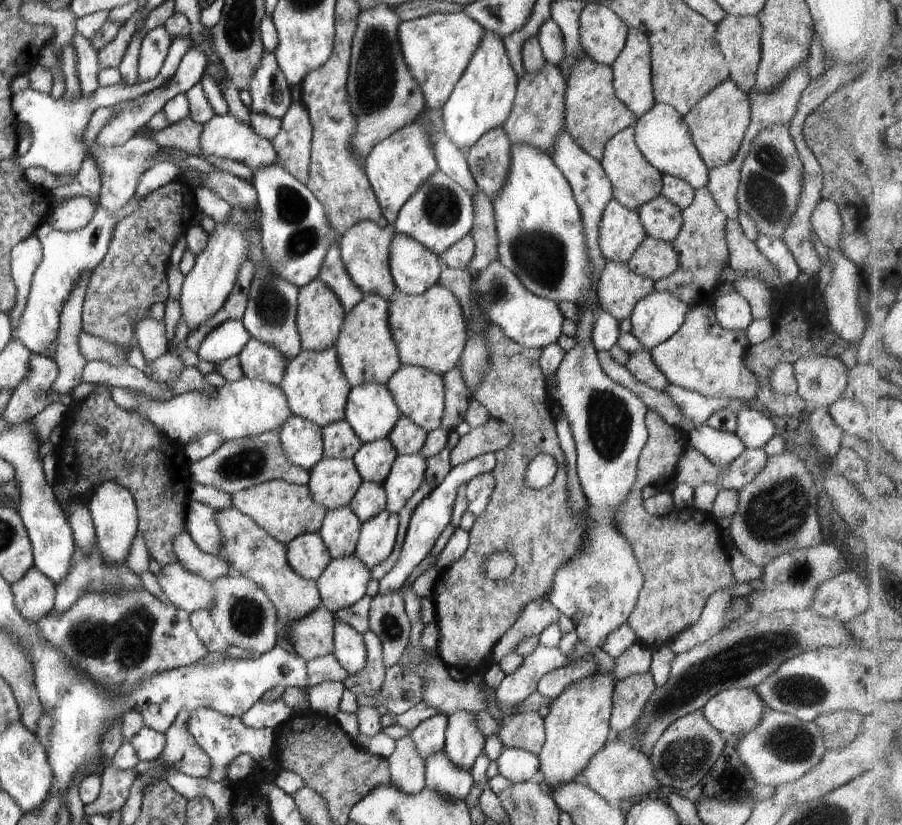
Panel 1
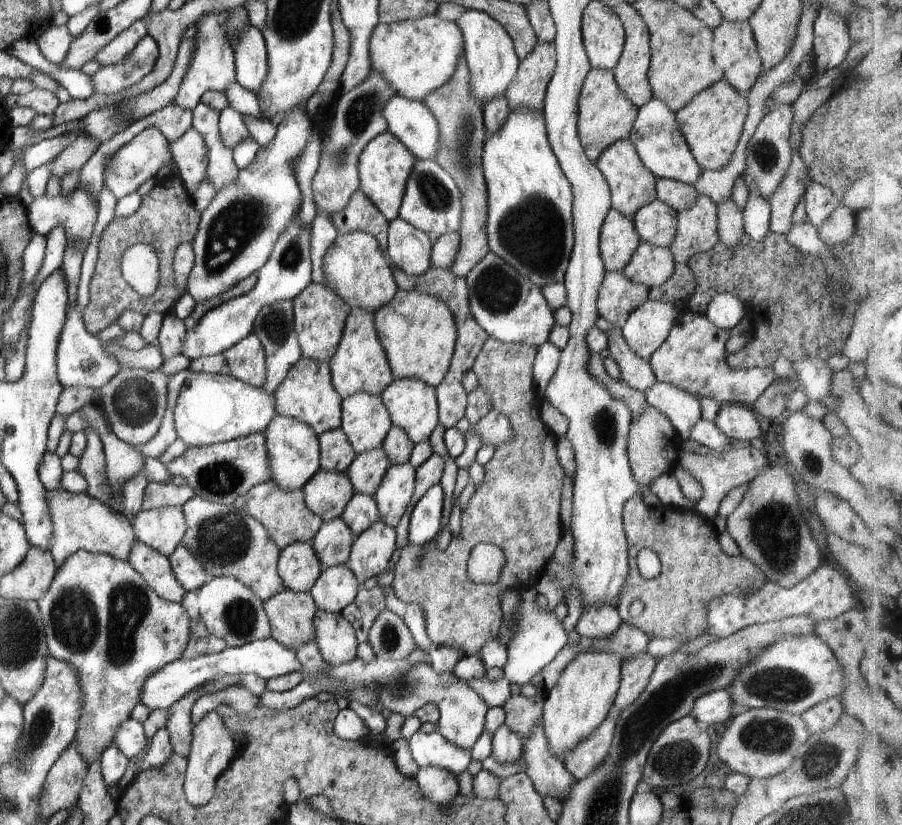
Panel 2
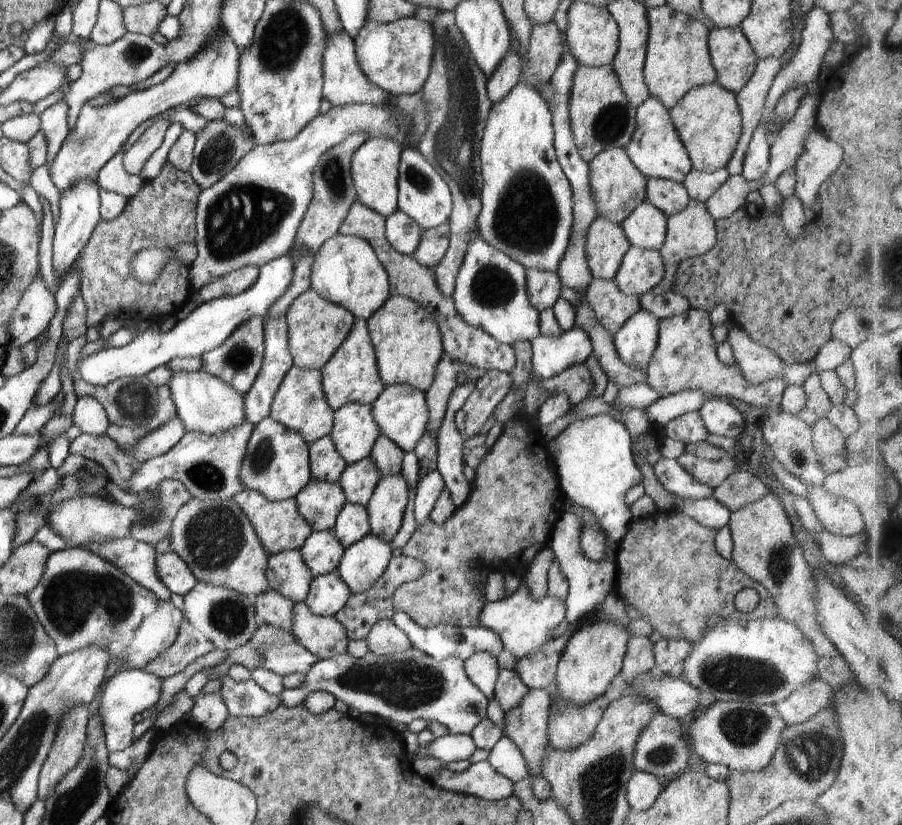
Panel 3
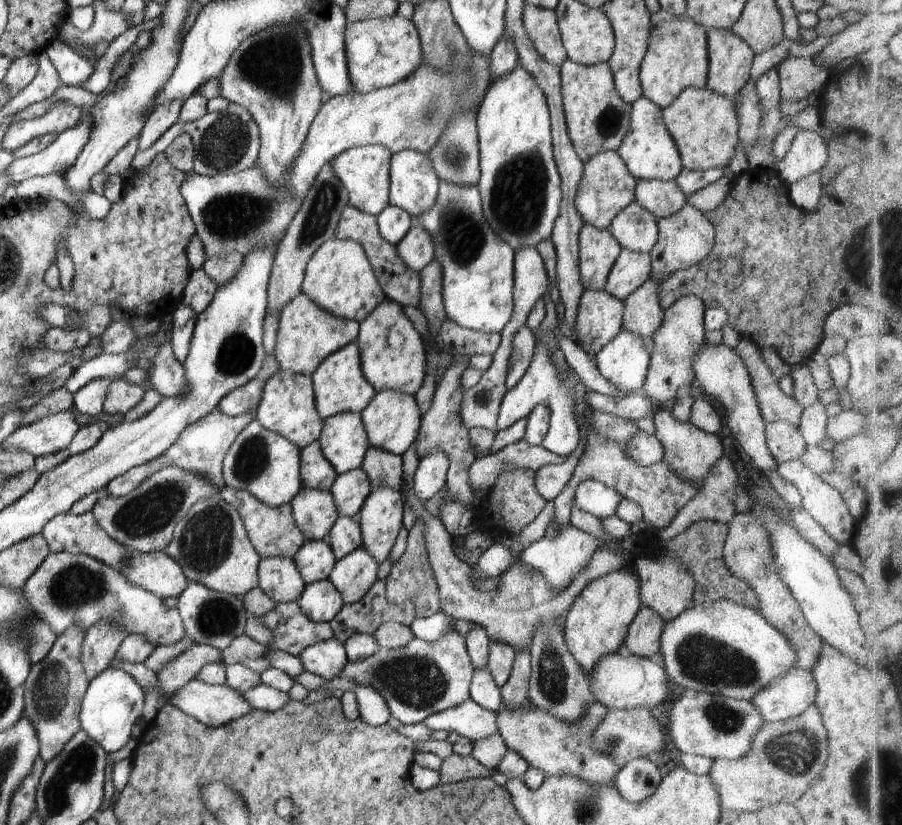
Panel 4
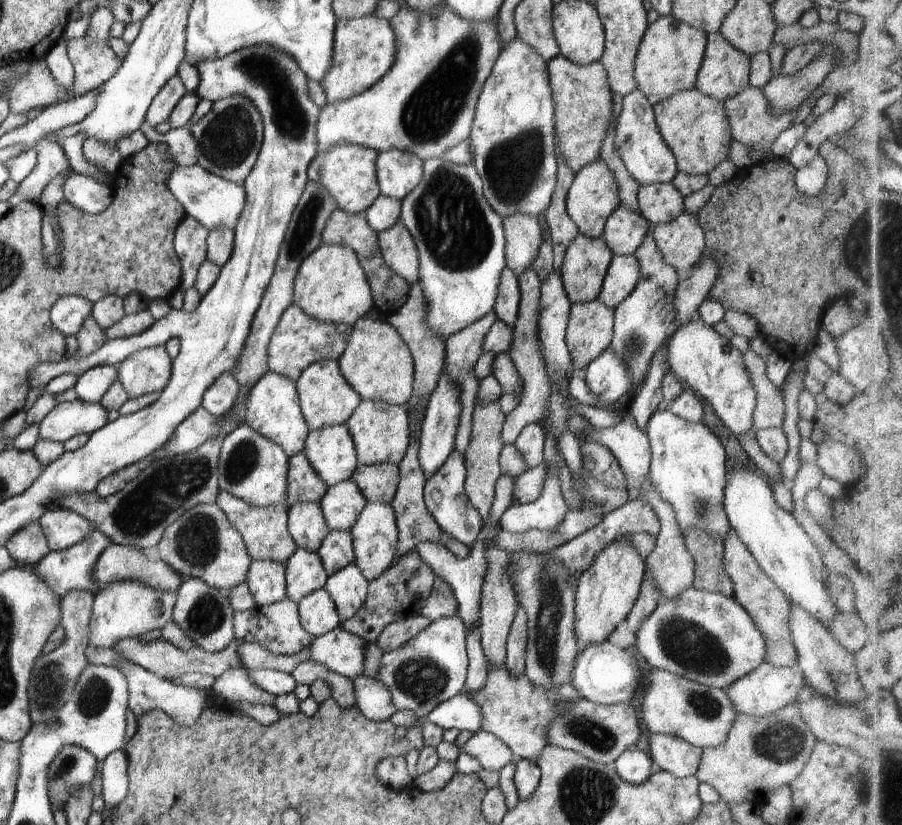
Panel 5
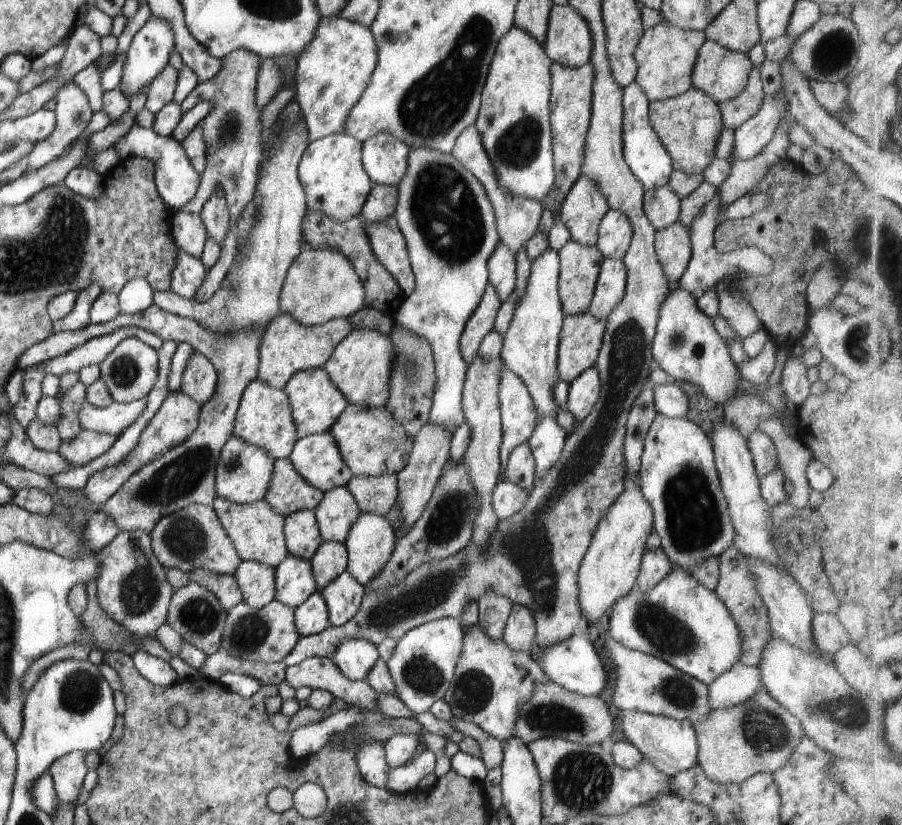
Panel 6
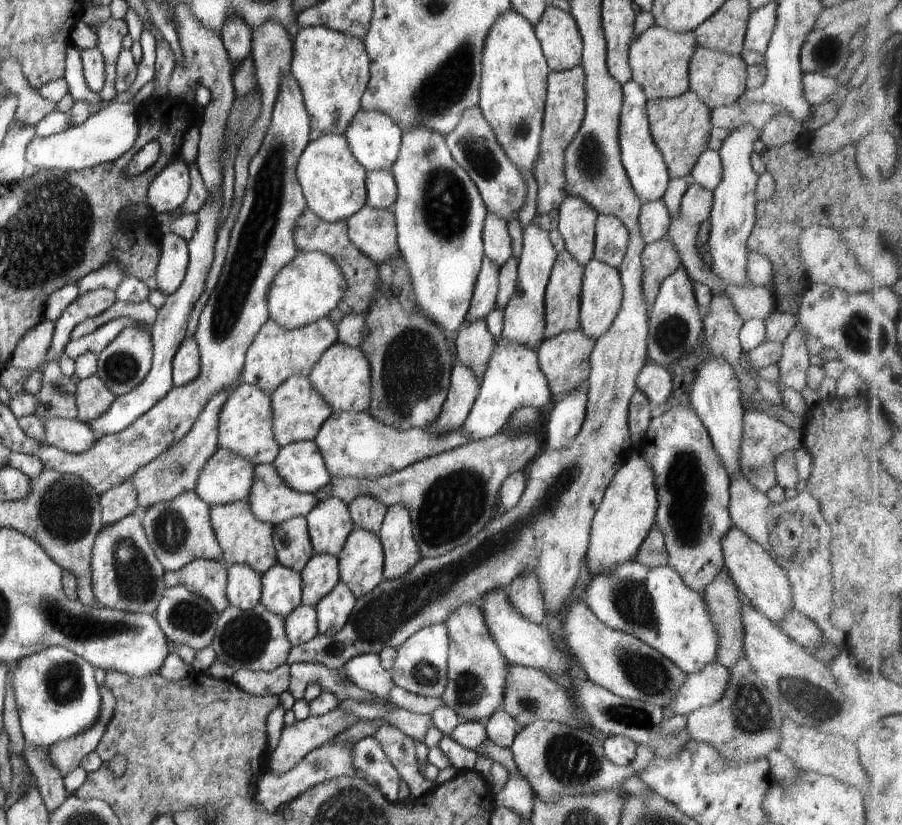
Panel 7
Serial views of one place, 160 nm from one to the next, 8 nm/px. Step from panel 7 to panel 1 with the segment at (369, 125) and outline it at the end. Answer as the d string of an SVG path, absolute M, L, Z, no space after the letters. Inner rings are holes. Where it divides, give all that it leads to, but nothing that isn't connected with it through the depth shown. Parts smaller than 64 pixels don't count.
M436 171L402 205L393 226L394 230L414 237L441 258L441 254L447 251L449 246L471 232L474 219L472 197L460 184L452 180L452 177Z

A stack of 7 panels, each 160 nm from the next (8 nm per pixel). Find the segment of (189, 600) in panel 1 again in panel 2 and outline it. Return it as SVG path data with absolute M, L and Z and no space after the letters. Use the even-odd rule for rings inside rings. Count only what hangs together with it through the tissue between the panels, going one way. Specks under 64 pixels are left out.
M135 538L127 561L160 598L181 604L187 590L176 580L165 556Z

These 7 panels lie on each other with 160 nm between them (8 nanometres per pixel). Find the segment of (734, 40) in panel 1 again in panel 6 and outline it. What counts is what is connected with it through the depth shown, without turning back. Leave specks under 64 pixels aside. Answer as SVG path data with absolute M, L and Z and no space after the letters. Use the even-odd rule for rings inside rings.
M706 39L704 44L701 44L693 66L692 84L698 90L711 96L717 103L732 100L746 88L752 67L753 64L744 53L731 51L717 42Z

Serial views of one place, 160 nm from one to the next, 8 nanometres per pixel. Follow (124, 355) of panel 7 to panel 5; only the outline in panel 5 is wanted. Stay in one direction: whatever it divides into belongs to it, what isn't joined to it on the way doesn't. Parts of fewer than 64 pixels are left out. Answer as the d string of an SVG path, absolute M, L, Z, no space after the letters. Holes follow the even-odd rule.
M164 344L158 347L148 347L130 353L116 366L116 381L121 384L127 398L138 398L150 392L162 391L171 377L173 359L164 348Z

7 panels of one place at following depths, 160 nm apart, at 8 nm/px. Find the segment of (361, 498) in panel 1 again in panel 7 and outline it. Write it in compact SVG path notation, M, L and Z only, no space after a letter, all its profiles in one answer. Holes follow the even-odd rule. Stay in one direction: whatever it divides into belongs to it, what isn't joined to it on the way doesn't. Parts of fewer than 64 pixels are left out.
M316 555L301 572L302 605L315 607L339 583L337 556Z

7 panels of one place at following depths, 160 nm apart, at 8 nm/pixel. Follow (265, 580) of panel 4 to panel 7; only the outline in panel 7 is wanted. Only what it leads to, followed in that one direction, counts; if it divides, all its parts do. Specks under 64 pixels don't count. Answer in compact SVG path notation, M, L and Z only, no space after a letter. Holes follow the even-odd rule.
M247 565L227 567L226 596L233 607L247 611L260 602L261 578Z

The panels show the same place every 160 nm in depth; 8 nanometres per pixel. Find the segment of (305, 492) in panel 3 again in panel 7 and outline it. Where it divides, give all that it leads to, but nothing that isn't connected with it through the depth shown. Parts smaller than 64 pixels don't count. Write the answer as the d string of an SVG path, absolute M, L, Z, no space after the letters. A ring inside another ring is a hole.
M296 517L273 525L272 540L276 549L277 562L301 573L313 557L306 517Z

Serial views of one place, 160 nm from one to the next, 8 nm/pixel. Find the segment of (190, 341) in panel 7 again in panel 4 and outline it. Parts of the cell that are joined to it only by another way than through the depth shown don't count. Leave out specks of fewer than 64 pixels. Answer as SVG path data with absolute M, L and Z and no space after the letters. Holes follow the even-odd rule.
M273 354L265 358L258 374L243 387L223 396L218 401L216 410L231 417L238 416L240 413L256 414L264 385L278 369L280 369L279 364Z

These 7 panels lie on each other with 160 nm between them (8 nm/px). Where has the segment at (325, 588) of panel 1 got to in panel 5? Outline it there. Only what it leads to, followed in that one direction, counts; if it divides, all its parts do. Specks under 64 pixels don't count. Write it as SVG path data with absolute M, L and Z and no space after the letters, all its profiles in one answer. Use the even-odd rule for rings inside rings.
M323 588L300 600L297 611L302 628L314 638L330 632L341 623L332 597Z

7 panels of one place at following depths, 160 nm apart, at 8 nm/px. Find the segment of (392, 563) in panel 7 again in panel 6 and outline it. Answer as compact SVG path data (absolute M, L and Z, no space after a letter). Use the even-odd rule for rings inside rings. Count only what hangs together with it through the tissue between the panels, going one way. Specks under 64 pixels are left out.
M426 423L413 438L413 449L408 464L397 474L396 507L399 507L399 525L395 532L398 538L404 536L424 512L434 487L439 481L444 465L450 460L453 430L439 424Z

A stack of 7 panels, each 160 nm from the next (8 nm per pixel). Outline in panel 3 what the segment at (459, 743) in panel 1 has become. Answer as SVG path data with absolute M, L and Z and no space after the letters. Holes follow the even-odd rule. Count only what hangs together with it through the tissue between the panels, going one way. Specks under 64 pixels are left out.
M412 646L393 655L377 655L369 650L359 659L347 652L320 659L305 675L302 687L284 689L278 694L282 704L302 705L311 692L326 691L361 713L405 725L414 719L436 721L446 726L450 735L470 735L475 724L487 716L487 698L468 678L461 658L451 656L439 661Z

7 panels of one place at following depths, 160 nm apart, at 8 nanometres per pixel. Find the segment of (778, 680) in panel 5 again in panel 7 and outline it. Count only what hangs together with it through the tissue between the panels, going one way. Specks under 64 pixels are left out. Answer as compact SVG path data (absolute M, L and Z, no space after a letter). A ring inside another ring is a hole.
M716 662L707 664L701 671L687 676L667 704L674 715L688 716L693 710L715 703L724 692L729 677L728 668Z

